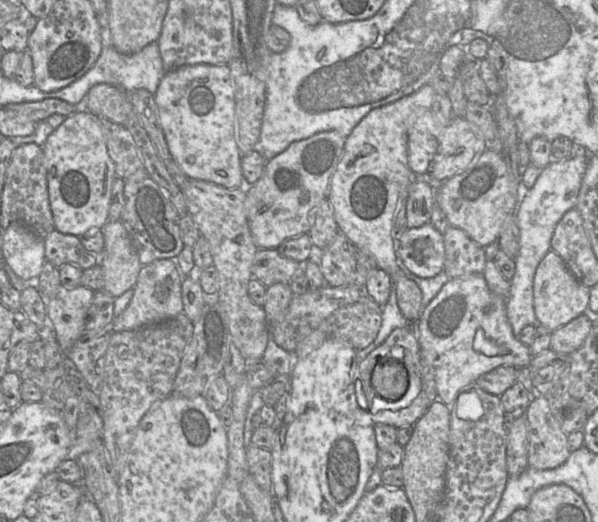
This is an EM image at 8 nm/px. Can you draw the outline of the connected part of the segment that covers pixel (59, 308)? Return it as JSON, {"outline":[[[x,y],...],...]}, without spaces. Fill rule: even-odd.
{"outline":[[[60,285],[56,294],[46,299],[47,315],[63,353],[84,335],[85,316],[94,295],[92,289],[82,285],[73,289]]]}

